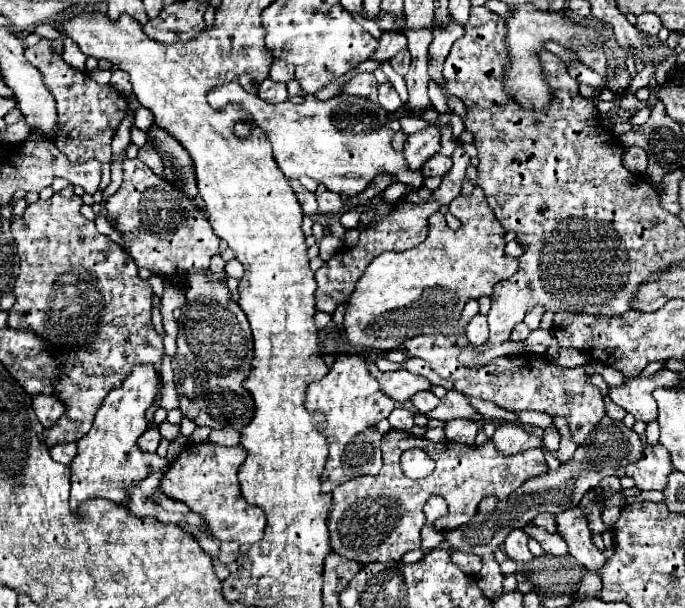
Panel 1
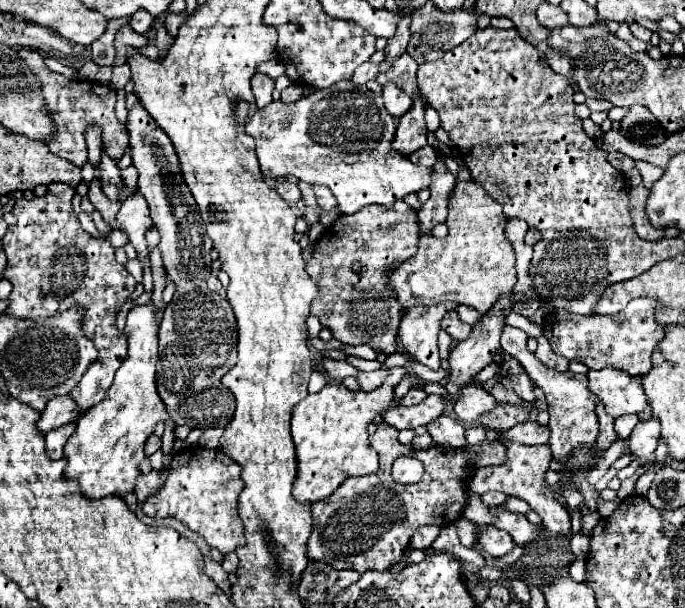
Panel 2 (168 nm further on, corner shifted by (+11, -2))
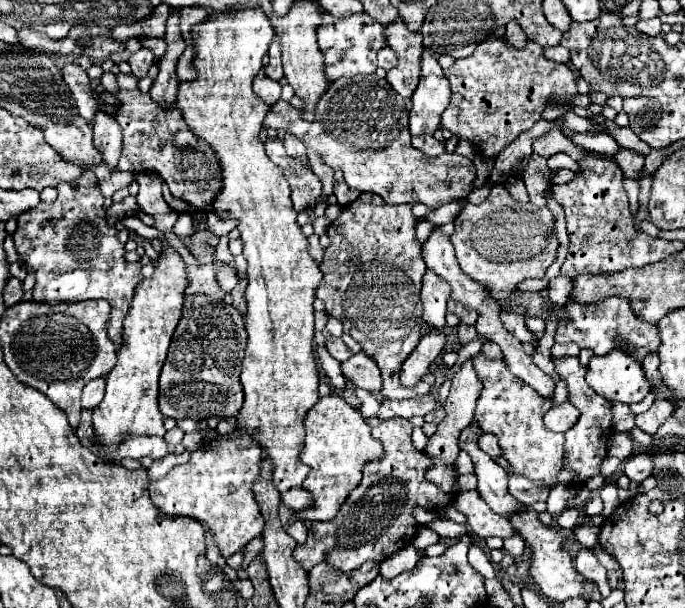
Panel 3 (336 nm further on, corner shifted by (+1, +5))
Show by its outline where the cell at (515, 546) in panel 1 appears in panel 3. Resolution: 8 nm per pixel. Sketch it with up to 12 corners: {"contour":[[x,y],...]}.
{"contour":[[476,489],[460,491],[454,507],[478,537],[520,535],[498,517]]}

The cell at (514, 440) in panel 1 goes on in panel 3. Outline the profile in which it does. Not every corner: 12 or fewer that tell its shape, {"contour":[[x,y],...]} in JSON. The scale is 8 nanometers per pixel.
{"contour":[[554,405],[544,415],[550,431],[568,431],[578,411],[574,405]]}

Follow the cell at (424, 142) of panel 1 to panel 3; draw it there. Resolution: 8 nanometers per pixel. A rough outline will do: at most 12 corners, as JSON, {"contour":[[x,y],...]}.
{"contour":[[430,51],[412,95],[410,133],[434,135],[450,85]]}

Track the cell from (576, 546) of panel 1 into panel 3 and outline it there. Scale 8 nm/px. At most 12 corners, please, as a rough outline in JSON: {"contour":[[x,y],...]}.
{"contour":[[474,357],[482,379],[474,419],[500,439],[508,475],[554,489],[564,433],[554,405],[504,361]]}

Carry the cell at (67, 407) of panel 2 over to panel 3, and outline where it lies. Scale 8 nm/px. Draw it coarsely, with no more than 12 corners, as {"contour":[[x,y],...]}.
{"contour":[[102,377],[86,383],[82,409],[94,409],[104,397]]}

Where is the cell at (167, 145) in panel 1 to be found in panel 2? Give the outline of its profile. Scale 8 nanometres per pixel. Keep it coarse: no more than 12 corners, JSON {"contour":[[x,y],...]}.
{"contour":[[136,102],[130,154],[174,300],[156,388],[176,426],[224,428],[238,328],[206,286],[212,240],[164,130]]}

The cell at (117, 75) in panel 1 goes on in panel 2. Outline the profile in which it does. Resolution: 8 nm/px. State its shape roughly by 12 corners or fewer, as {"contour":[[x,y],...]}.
{"contour":[[128,64],[114,66],[110,86],[120,90],[130,80]]}

